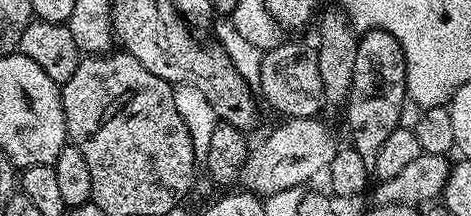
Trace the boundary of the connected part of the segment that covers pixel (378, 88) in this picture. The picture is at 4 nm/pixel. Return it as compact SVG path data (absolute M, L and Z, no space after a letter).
M367 30L359 37L356 64L352 68L352 88L344 103L346 122L350 125L350 138L354 150L364 156L364 164L374 167L376 156L384 140L399 129L402 104L407 101L406 61L400 40L383 30Z

